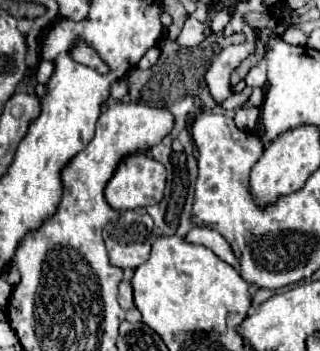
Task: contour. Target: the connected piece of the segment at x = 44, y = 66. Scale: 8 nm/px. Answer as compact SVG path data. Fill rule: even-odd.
M43 60L41 64L39 64L39 70L36 70L36 80L41 84L41 86L45 86L47 82L49 82L49 78L51 78L51 74L53 74L53 62L47 62L47 60Z

